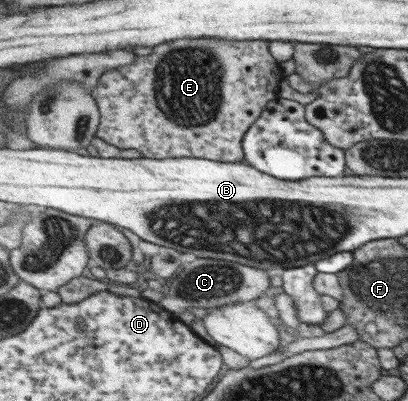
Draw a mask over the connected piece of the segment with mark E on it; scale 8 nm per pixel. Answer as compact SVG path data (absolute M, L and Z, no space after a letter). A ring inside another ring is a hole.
M194 38L181 39L171 42L165 42L153 48L154 53L147 56L137 56L138 59L130 65L117 67L110 70L101 77L100 85L94 90L93 95L100 103L102 110L102 123L98 136L107 143L118 148L130 148L129 140L133 136L143 142L143 138L151 144L145 146L161 146L163 150L157 152L143 152L145 157L155 159L165 158L208 158L219 162L245 162L246 152L244 141L249 129L260 120L260 117L268 108L268 104L279 99L279 84L286 78L283 68L277 58L271 52L271 41L268 40L244 40L236 41L231 39L213 38ZM117 86L121 92L121 106L127 110L137 110L141 104L145 108L145 114L151 114L151 118L171 118L171 120L141 120L141 122L127 122L119 124L119 130L111 130L111 118L117 118ZM179 122L205 122L199 126L183 126L185 136L165 136L165 134L175 134L171 132L173 126L179 126ZM113 134L131 134L125 138L125 146L119 144L121 136Z

